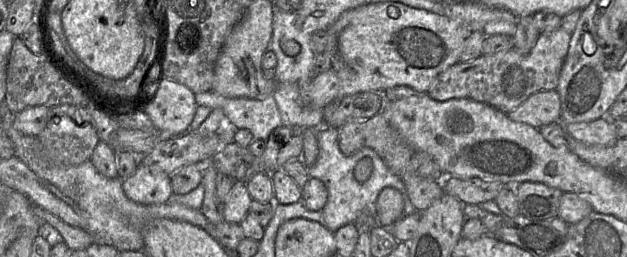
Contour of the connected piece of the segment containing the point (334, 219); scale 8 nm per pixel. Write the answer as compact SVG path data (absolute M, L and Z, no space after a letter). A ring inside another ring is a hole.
M322 126L314 129L314 132L319 146L319 154L316 162L307 167L307 173L311 178L317 178L322 181L327 188L328 199L322 209L323 225L331 232L335 233L342 226L354 223L363 212L370 212L375 216L375 226L380 226L377 221L377 198L380 192L387 187L394 188L402 193L404 199L403 216L408 216L415 212L403 181L386 166L373 149L363 147L355 154L347 156L339 148L338 130L336 128ZM364 158L369 158L372 161L373 169L366 181L359 182L354 177L354 168Z

